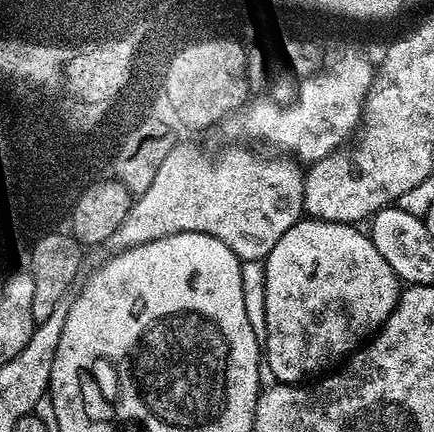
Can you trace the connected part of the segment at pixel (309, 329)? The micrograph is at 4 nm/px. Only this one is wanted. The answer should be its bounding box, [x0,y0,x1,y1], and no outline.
[265,216,401,384]

